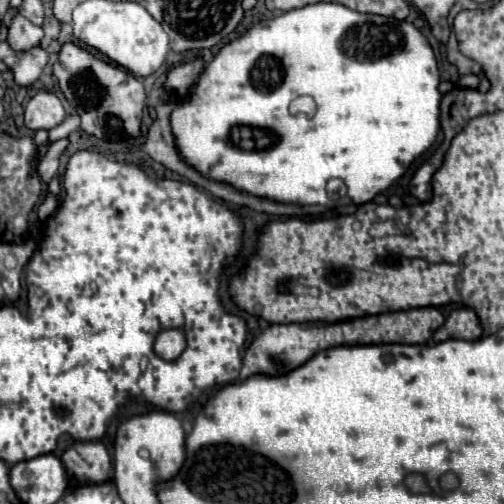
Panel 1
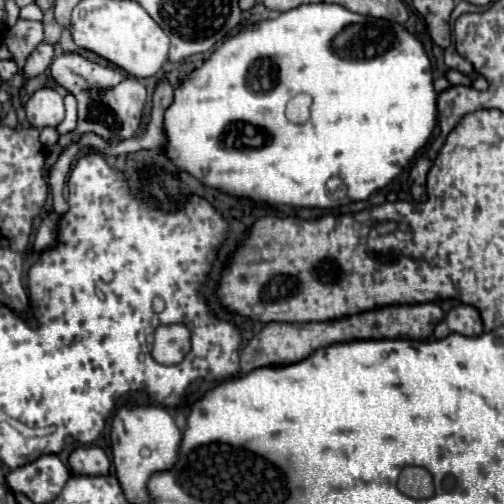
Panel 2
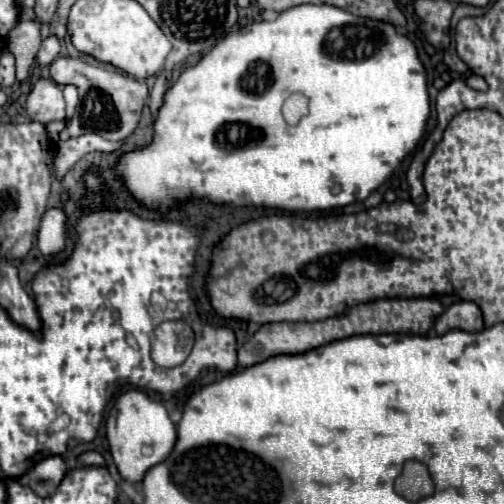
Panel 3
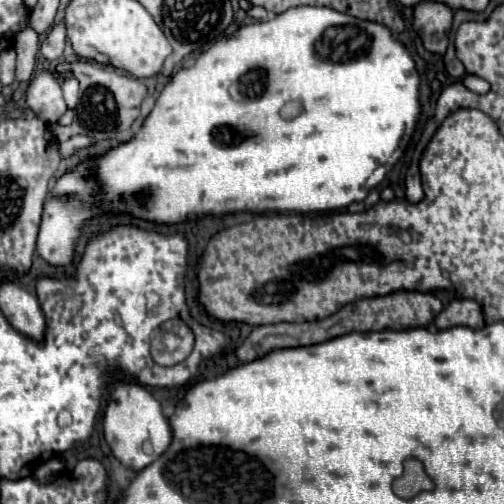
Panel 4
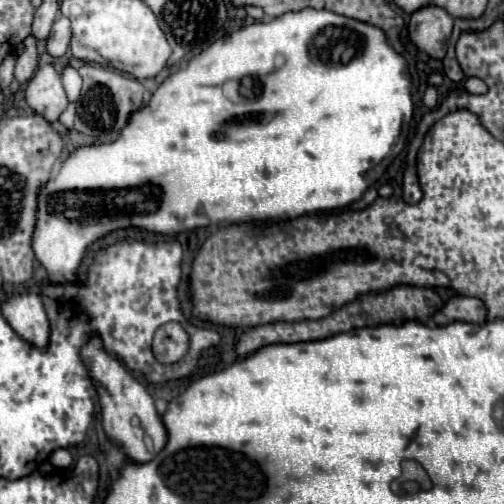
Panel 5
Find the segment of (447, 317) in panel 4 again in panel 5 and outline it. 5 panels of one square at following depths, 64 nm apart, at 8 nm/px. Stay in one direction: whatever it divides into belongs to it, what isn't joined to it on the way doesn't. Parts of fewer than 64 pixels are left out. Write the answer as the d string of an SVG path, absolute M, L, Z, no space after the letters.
M454 296L444 308L440 308L434 314L434 322L438 326L446 326L446 324L452 324L452 322L484 324L486 322L486 306L480 298Z

